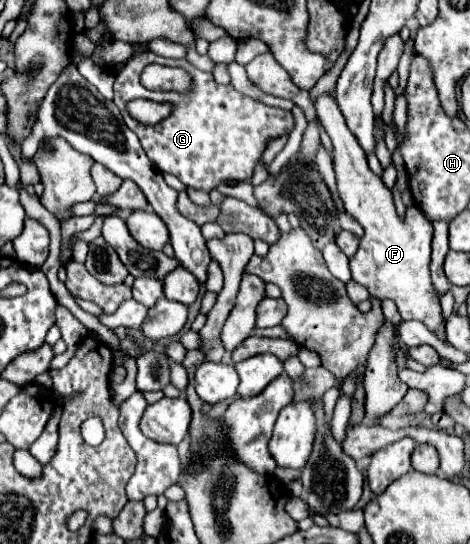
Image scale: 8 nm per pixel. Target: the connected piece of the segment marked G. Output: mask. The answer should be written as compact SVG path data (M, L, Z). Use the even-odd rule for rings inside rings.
M150 50L130 58L126 62L126 68L116 74L114 94L116 94L114 102L122 110L122 118L126 126L138 134L140 144L146 156L154 162L154 166L160 172L174 174L184 186L192 186L206 192L216 188L220 182L250 180L254 166L260 160L262 152L266 150L268 142L284 134L290 134L294 128L292 112L258 104L256 100L248 100L248 96L240 96L240 92L236 92L230 84L228 86L216 84L210 72L198 70L186 58L184 60L162 58ZM152 62L162 66L180 66L188 70L196 82L192 94L162 94L162 92L146 90L140 84L140 74L144 66ZM132 98L170 102L172 114L166 120L158 122L156 126L144 126L136 122L126 110L126 102Z

